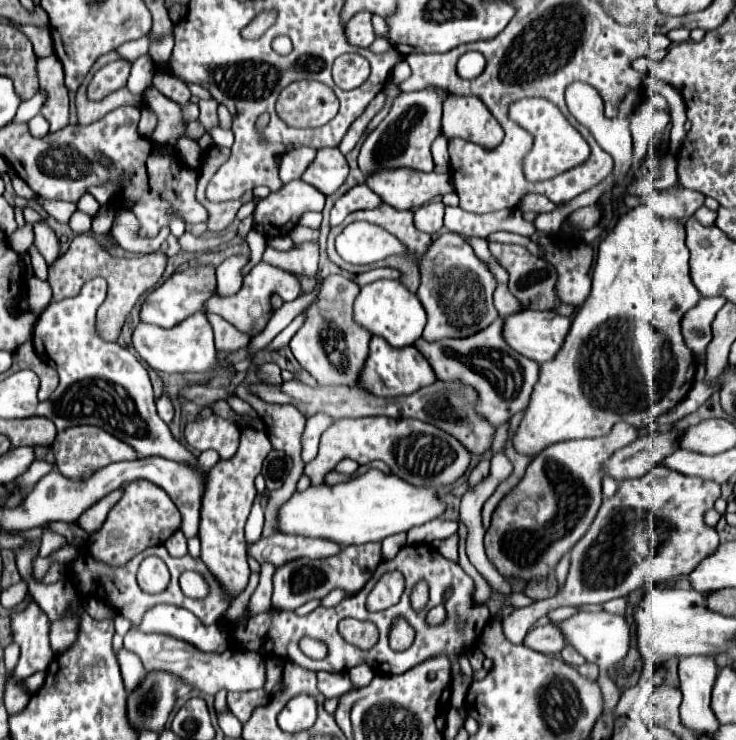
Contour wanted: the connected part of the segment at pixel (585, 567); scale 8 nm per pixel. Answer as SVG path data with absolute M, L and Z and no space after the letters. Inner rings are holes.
M652 467L648 475L620 481L612 497L602 499L600 511L588 533L570 551L570 571L560 595L536 601L528 607L514 609L502 619L502 631L510 643L522 643L528 629L550 609L562 605L606 603L616 597L626 597L630 591L648 581L664 581L678 575L688 575L704 555L718 547L718 533L704 523L704 513L714 507L720 497L720 485L714 481L686 477L678 471ZM642 537L648 543L650 557L642 555Z

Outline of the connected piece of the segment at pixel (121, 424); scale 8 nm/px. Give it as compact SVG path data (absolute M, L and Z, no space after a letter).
M96 277L84 283L76 297L50 303L38 317L34 345L56 363L60 385L48 401L38 403L36 415L48 417L58 431L74 425L100 427L134 447L140 457L160 455L192 463L196 457L172 437L168 425L156 413L152 383L144 365L118 343L108 343L96 335L94 319L104 297L106 283Z

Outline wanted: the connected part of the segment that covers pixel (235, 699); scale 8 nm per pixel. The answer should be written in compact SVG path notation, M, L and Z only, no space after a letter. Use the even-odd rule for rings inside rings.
M254 689L254 691L242 691L242 693L228 693L228 707L230 711L246 723L258 705L268 705L268 693L264 689Z

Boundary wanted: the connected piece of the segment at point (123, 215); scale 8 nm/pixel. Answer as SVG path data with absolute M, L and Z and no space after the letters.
M120 211L114 219L114 225L112 225L112 235L114 239L118 241L118 245L122 249L128 249L128 251L138 251L138 253L154 253L160 249L160 245L166 241L168 235L170 235L170 229L168 226L164 227L158 237L145 237L140 238L136 236L138 233L138 221L136 217L130 213L130 211Z

